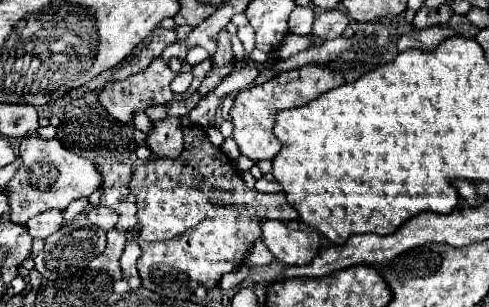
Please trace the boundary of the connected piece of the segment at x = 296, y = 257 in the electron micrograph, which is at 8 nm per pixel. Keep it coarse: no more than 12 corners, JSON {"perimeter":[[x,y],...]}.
{"perimeter":[[279,220],[261,228],[265,246],[287,266],[319,254],[315,230],[291,230]]}

